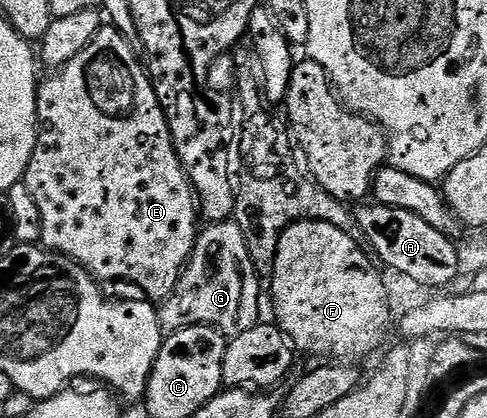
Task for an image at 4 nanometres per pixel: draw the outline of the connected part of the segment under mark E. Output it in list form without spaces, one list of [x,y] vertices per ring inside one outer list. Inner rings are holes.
[[[111,25],[101,26],[100,31],[70,61],[59,73],[52,73],[48,80],[39,84],[36,92],[36,144],[34,153],[30,157],[30,165],[26,169],[23,183],[30,189],[30,197],[34,197],[34,205],[38,205],[38,213],[42,213],[42,237],[40,243],[47,250],[55,251],[57,255],[64,255],[72,259],[80,267],[84,267],[92,278],[107,285],[115,279],[124,283],[137,283],[145,291],[147,298],[152,301],[163,301],[176,288],[180,280],[180,273],[192,256],[198,234],[198,204],[192,183],[182,169],[182,161],[178,161],[178,153],[172,144],[172,134],[164,116],[162,105],[152,88],[152,81],[148,77],[145,64],[132,52],[133,44],[124,38],[122,32]]]

